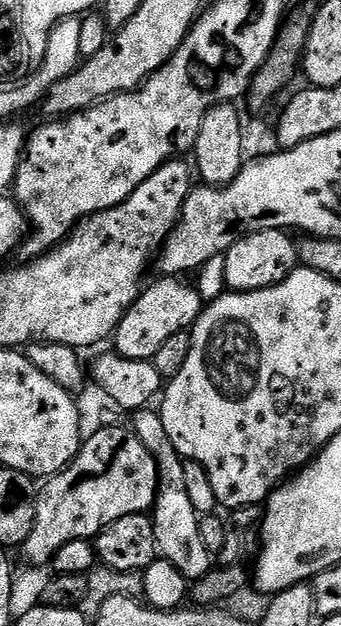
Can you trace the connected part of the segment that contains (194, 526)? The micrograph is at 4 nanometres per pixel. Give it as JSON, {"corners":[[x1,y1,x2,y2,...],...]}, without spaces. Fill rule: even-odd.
{"corners":[[150,407,137,409,131,417,133,433,142,440,146,451,155,459,156,471,159,473,159,487,156,489,155,503,150,510,157,550,163,560,174,564,189,582,195,583,212,568,212,555,206,551,205,543,202,542,200,515,194,511,194,505,187,496,182,470,183,457,171,442,157,410]]}

